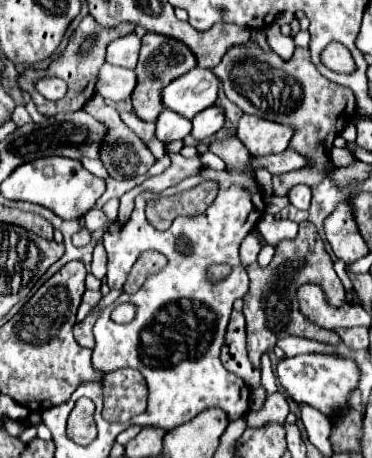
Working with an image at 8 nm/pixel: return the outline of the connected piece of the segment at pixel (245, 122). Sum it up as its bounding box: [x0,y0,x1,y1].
[237,115,291,157]

